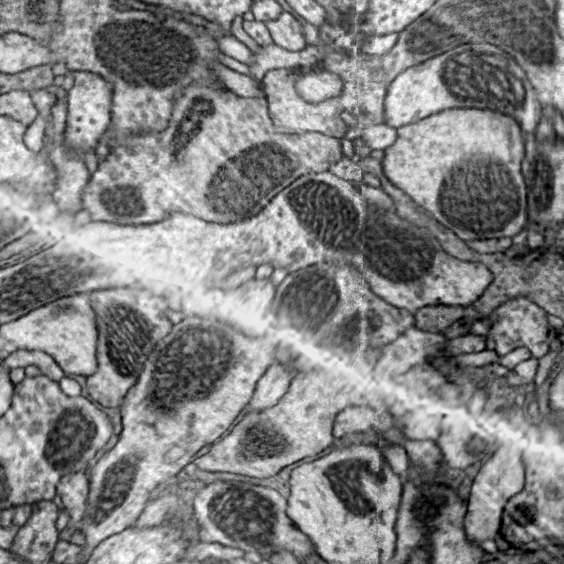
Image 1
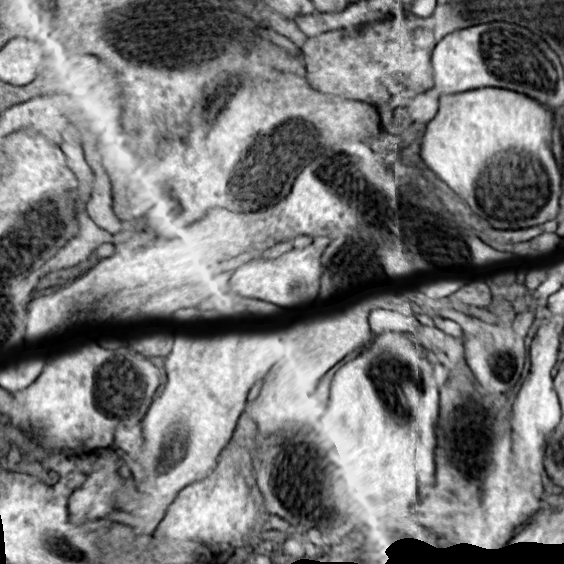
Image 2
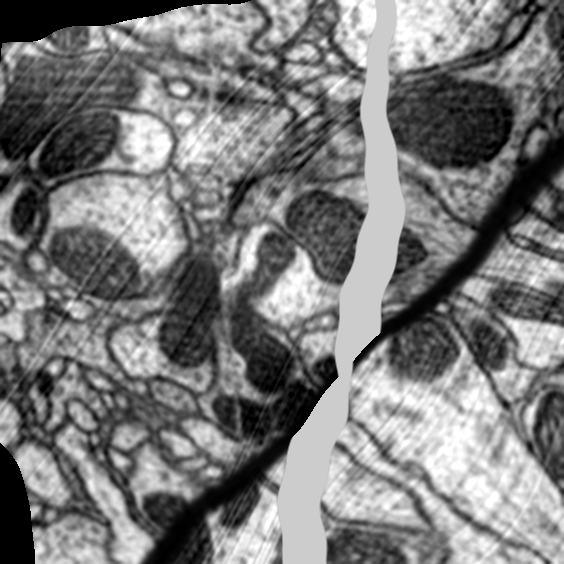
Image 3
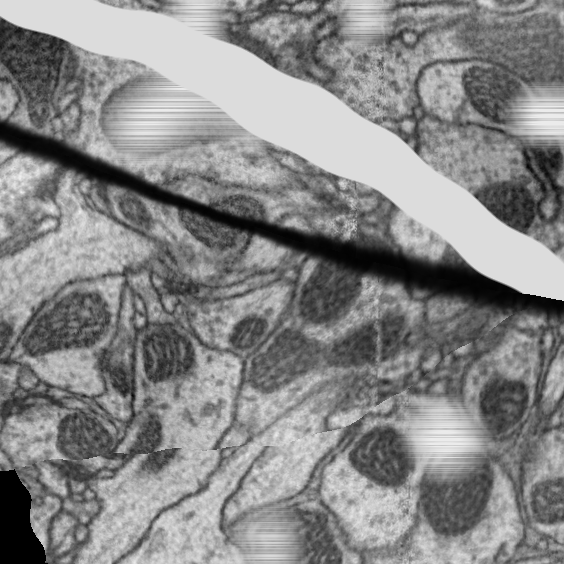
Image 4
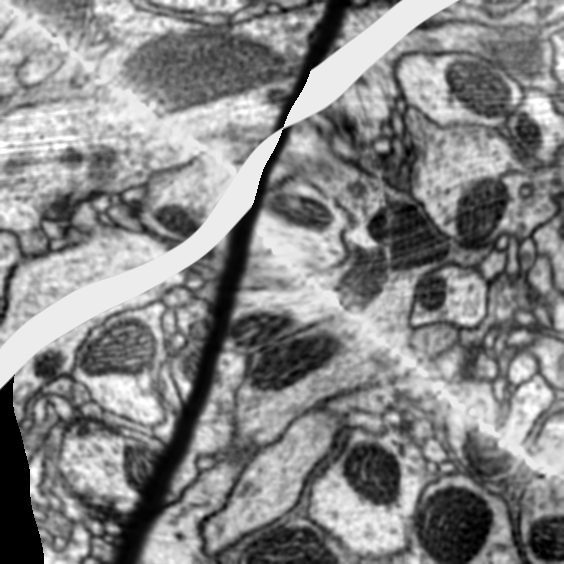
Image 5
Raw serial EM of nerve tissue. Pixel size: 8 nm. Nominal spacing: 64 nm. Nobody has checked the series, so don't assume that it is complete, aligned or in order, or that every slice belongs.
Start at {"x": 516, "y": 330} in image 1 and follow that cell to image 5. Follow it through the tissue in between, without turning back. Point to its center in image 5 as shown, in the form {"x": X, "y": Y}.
{"x": 550, "y": 351}

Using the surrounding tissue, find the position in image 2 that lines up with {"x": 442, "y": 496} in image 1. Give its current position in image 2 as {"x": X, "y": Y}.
{"x": 482, "y": 427}

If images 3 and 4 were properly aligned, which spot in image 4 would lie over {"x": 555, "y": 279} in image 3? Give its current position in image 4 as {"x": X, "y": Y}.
{"x": 32, "y": 283}

